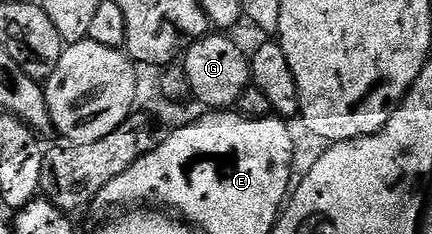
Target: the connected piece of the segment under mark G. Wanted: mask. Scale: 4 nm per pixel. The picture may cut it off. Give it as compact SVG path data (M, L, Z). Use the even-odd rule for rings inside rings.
M212 32L184 51L182 65L186 80L190 80L192 98L200 101L204 108L226 110L235 107L238 96L242 96L251 82L266 95L266 100L270 100L273 115L289 120L300 113L298 84L294 84L294 72L290 72L290 63L279 41L268 40L249 58L232 42L231 37ZM248 64L252 64L252 78L248 78Z

